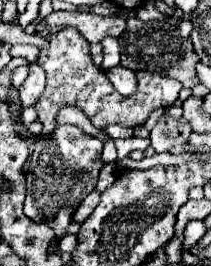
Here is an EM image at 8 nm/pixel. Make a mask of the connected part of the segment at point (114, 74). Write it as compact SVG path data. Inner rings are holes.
M115 66L115 68L107 70L105 74L121 96L131 96L137 92L137 76L133 70L123 68L123 66Z

